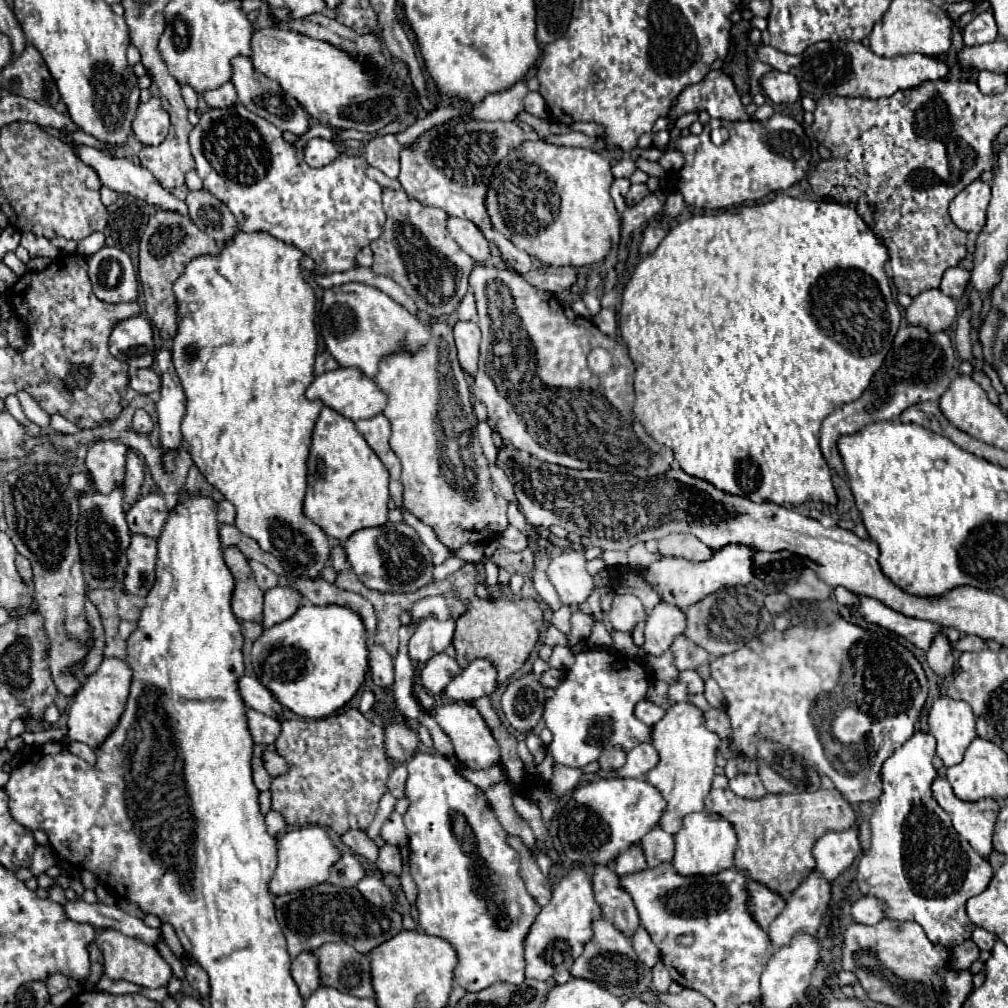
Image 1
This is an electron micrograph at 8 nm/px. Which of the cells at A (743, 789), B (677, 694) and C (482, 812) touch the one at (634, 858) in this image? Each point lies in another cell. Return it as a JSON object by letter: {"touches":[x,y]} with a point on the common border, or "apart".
{"A":"apart","B":"apart","C":"apart"}

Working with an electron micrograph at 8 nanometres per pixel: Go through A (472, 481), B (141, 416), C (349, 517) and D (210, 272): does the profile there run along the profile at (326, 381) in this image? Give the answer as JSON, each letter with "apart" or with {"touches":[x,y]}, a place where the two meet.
{"A":{"touches":[383,391]},"B":"apart","C":{"touches":[340,413]},"D":{"touches":[312,399]}}

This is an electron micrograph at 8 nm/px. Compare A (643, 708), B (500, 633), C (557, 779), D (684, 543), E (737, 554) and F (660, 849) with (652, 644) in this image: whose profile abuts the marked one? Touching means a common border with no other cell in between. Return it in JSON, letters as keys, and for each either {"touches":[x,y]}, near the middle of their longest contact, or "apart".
{"A":"apart","B":"apart","C":"apart","D":"apart","E":{"touches":[673,605]},"F":"apart"}

